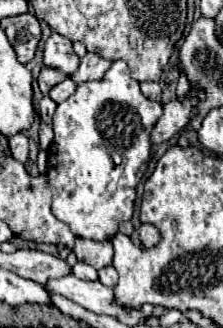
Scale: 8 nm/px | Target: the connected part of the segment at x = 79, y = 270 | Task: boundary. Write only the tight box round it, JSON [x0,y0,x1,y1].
[71,263,97,281]

